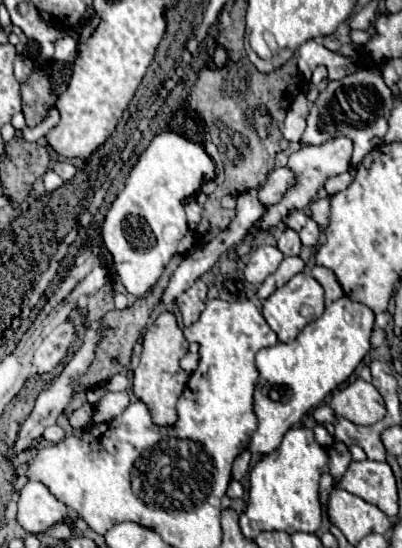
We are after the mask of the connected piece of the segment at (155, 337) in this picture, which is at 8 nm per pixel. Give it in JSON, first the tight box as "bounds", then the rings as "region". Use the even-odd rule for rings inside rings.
{"bounds":[132,313,188,425],"region":[[[172,313],[158,315],[156,321],[144,333],[144,349],[142,349],[140,365],[134,371],[132,391],[148,407],[150,417],[156,425],[174,425],[178,419],[176,401],[182,395],[188,381],[188,373],[180,369],[178,361],[186,351],[188,351],[188,341],[178,329],[178,323]]]}

